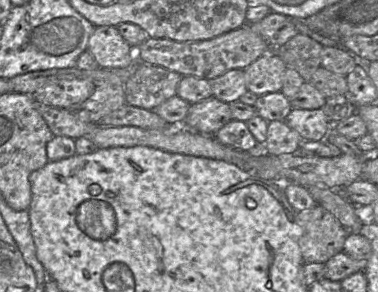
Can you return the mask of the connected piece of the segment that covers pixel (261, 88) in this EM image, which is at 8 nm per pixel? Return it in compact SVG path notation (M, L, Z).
M268 52L244 69L246 86L258 96L279 92L286 69L287 65L276 53Z

